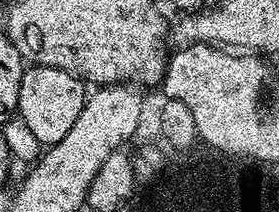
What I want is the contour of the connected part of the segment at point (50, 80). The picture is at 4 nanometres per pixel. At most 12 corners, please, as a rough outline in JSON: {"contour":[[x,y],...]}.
{"contour":[[47,65],[18,81],[17,116],[49,147],[72,131],[87,86]]}

